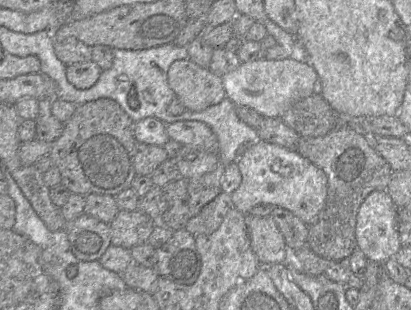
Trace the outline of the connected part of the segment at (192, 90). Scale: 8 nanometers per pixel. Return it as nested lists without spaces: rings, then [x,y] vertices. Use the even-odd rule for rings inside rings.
[[[189,58],[175,61],[168,71],[168,83],[187,110],[201,111],[226,98],[222,76],[202,68]]]

